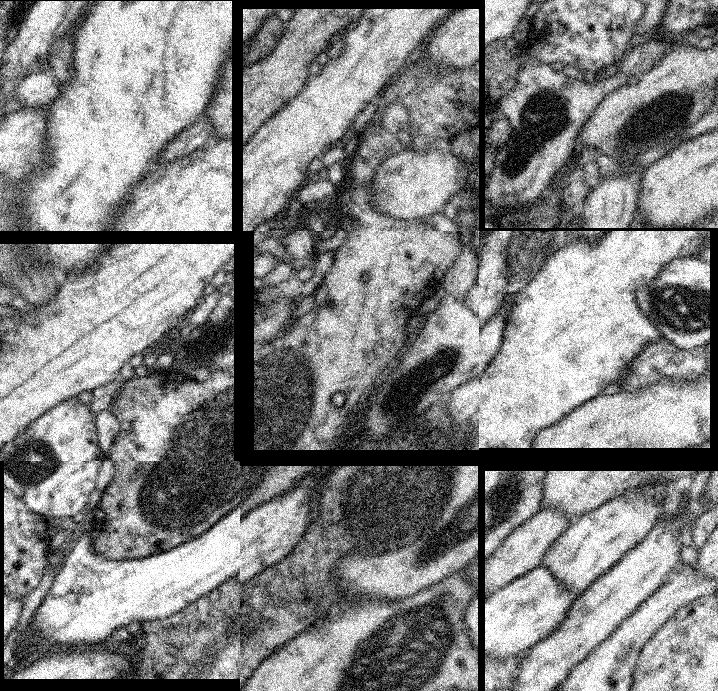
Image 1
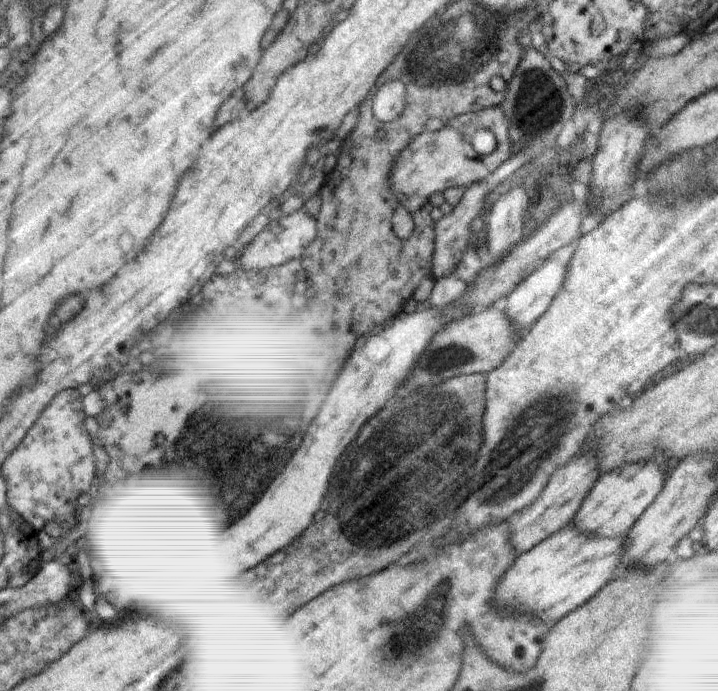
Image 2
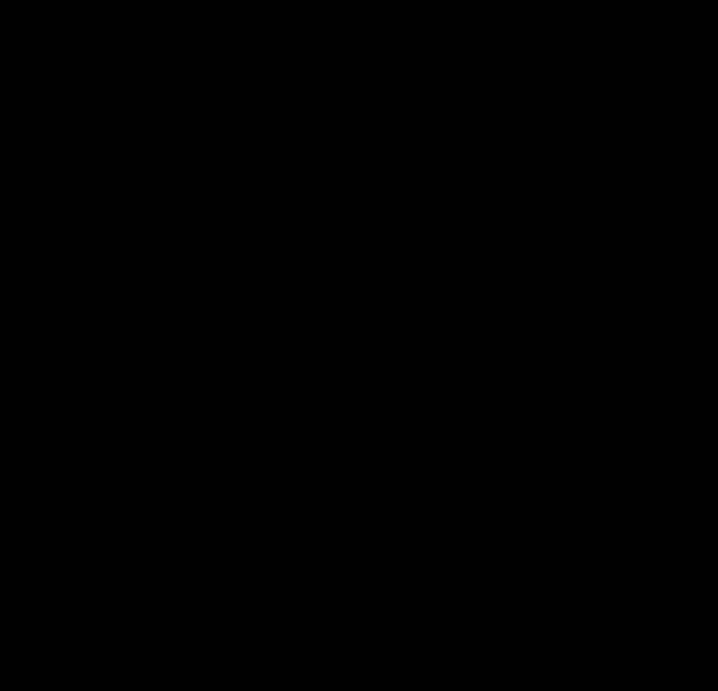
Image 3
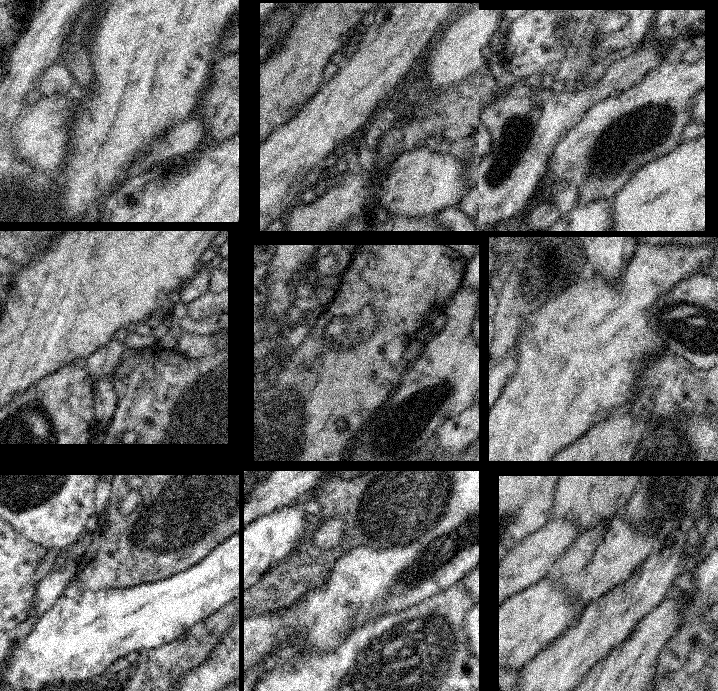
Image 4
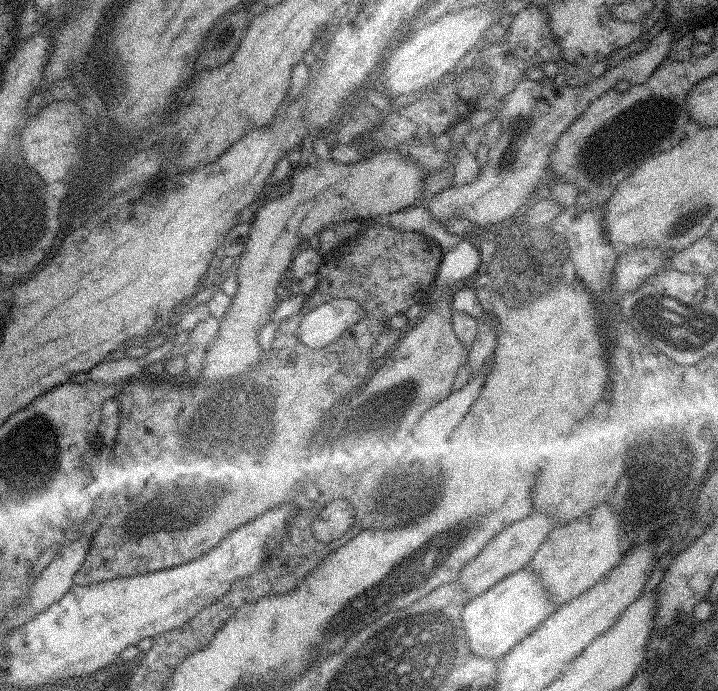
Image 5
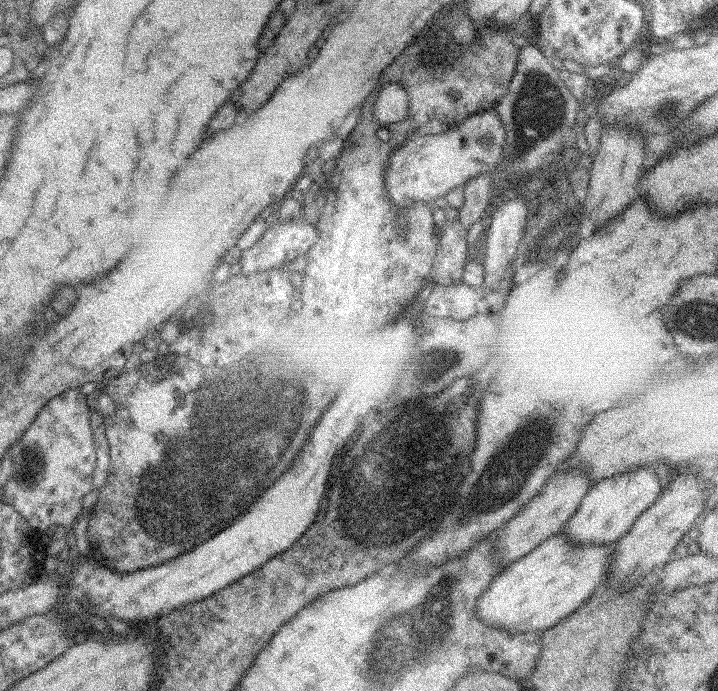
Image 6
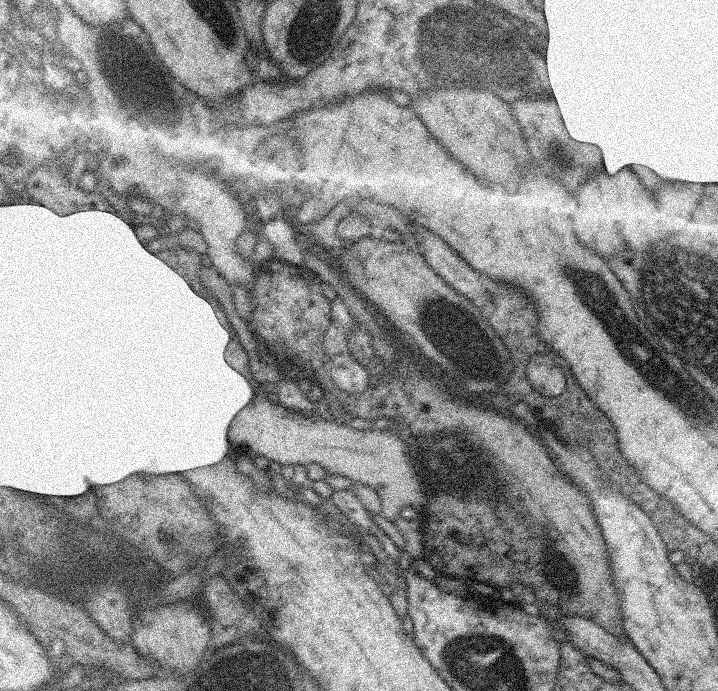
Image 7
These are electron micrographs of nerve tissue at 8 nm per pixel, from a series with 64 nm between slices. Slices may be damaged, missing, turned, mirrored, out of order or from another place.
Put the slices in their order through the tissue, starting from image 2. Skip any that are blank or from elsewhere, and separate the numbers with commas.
2, 6, 1, 4, 5, 7

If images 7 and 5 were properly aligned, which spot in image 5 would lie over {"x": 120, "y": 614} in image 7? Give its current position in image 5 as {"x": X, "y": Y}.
{"x": 93, "y": 90}

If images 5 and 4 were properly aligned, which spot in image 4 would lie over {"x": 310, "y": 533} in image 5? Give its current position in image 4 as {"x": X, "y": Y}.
{"x": 305, "y": 544}

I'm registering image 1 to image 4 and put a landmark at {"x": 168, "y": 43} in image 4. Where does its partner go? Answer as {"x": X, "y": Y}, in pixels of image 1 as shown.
{"x": 161, "y": 52}

